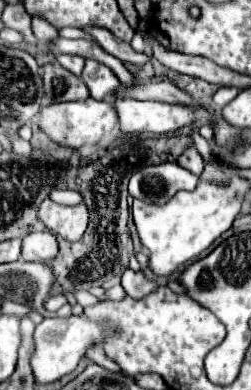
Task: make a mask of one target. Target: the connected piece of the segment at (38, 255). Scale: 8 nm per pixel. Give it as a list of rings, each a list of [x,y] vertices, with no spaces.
[[[31,232],[23,238],[23,260],[49,262],[57,254],[57,240],[51,232]]]

